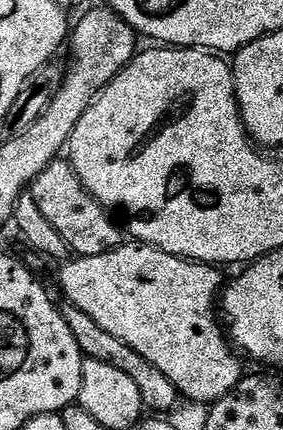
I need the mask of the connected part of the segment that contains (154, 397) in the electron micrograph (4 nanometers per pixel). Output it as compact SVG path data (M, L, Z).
M64 303L61 311L65 322L69 322L69 330L73 330L73 338L77 338L77 346L86 359L105 362L109 366L117 366L117 370L125 370L125 374L129 374L129 378L137 382L144 409L151 411L152 408L155 411L152 413L155 414L170 414L175 411L181 400L179 392L173 386L173 382L169 382L169 378L165 378L165 374L161 374L161 370L153 366L153 362L145 362L145 358L141 358L137 350L125 346L121 338L113 338L113 334L105 334L105 330L101 330L101 326L97 326L97 322L93 322L93 318L85 314L85 310L77 310L73 305Z

